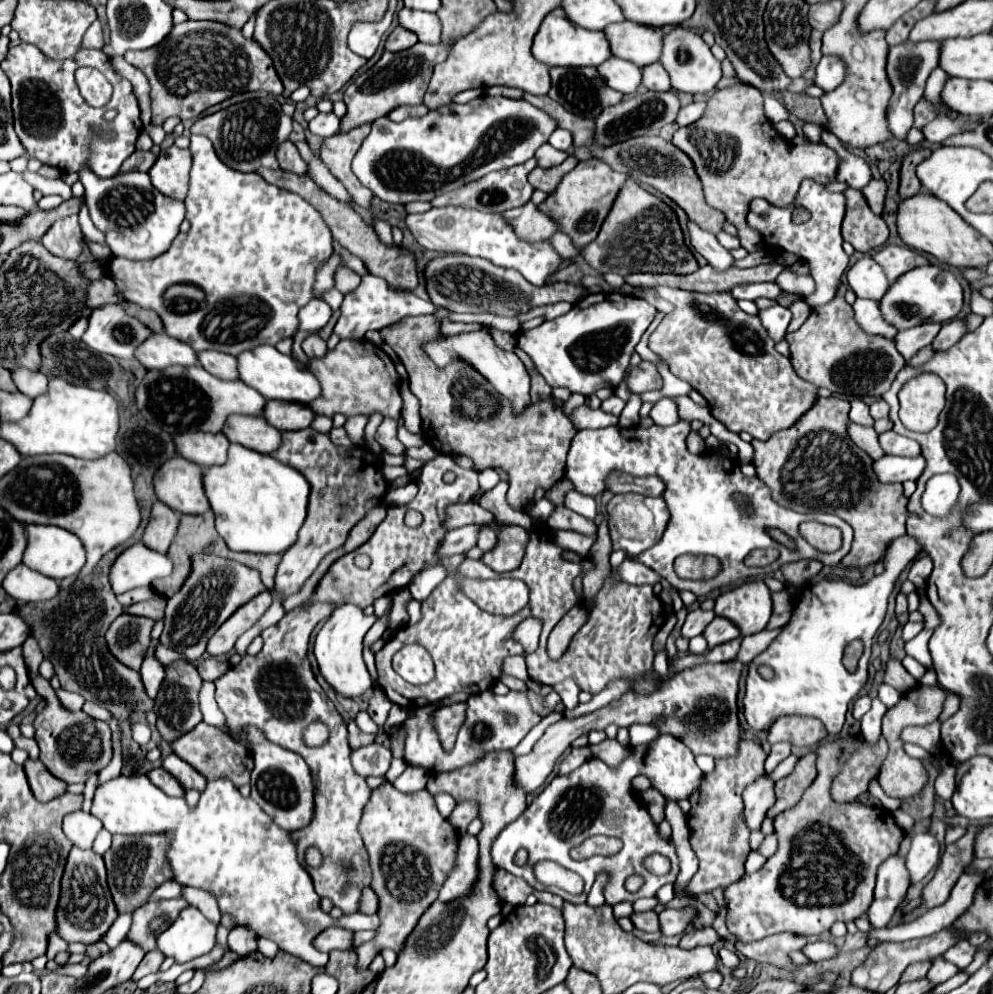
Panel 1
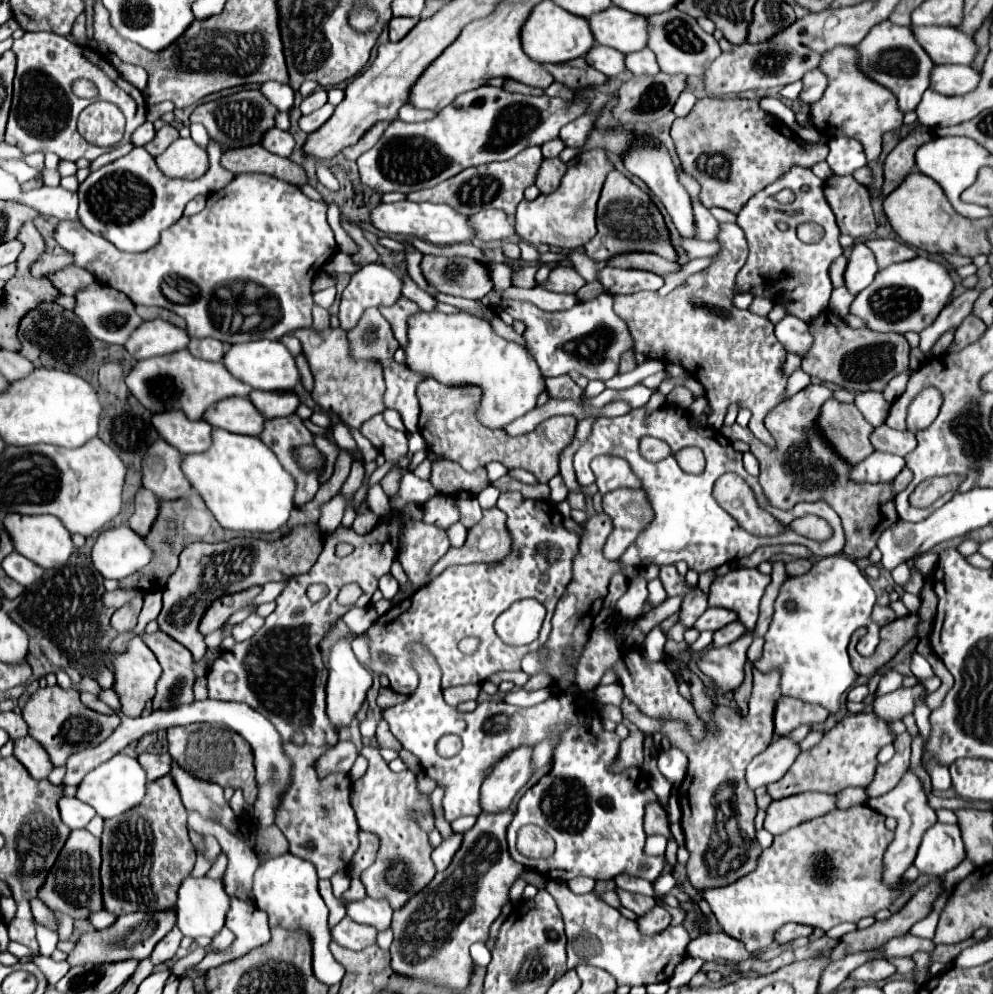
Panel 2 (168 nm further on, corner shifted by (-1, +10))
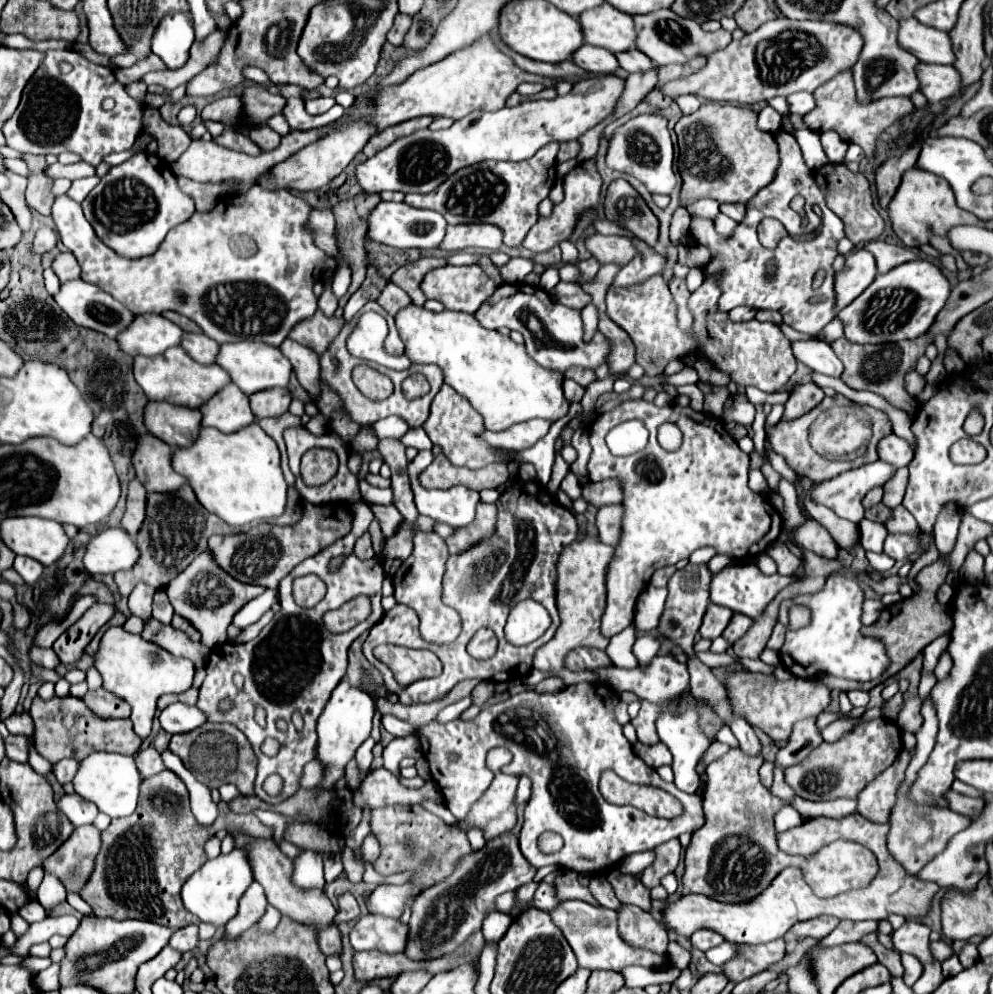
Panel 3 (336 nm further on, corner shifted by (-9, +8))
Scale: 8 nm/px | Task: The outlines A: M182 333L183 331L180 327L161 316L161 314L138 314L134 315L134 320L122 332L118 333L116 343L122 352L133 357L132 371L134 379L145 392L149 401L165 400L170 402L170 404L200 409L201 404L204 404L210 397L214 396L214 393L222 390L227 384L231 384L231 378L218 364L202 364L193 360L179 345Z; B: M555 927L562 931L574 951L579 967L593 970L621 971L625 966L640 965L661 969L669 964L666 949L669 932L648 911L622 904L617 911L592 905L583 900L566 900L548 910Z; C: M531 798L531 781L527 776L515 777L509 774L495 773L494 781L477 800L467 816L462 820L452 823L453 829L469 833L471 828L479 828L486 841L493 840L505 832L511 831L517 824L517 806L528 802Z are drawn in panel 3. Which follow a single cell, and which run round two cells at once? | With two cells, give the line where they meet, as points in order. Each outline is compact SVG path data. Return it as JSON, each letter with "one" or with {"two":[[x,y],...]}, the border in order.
{"A":{"two":[[179,345],[168,347],[161,353],[153,356],[141,354],[132,356]]},"B":{"two":[[617,911],[617,932],[625,941],[631,946],[664,953]]},"C":{"two":[[519,777],[513,796],[513,803],[516,807]]}}

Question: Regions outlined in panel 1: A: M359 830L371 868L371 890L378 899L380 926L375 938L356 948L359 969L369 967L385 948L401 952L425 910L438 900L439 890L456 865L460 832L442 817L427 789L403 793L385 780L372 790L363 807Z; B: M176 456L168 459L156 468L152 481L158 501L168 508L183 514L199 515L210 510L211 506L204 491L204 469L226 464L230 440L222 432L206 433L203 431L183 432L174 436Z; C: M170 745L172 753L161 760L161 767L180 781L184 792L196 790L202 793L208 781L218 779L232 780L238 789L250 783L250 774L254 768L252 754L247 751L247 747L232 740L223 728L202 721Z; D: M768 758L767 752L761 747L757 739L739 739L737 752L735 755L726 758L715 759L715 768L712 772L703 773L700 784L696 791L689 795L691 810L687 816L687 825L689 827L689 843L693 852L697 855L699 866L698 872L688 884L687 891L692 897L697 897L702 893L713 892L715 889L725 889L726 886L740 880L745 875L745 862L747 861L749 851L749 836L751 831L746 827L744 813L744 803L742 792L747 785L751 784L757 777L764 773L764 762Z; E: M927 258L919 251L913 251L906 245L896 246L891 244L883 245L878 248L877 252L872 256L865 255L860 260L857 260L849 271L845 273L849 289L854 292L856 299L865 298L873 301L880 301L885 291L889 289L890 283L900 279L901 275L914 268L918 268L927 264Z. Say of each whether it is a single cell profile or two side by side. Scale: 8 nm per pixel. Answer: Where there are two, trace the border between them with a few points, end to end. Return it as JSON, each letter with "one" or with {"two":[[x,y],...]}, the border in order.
{"A":"one","B":{"two":[[176,455],[197,463],[203,469]]},"C":{"two":[[172,753],[192,765],[207,781]]},"D":"one","E":{"two":[[873,257],[872,259],[882,269],[890,282]]}}

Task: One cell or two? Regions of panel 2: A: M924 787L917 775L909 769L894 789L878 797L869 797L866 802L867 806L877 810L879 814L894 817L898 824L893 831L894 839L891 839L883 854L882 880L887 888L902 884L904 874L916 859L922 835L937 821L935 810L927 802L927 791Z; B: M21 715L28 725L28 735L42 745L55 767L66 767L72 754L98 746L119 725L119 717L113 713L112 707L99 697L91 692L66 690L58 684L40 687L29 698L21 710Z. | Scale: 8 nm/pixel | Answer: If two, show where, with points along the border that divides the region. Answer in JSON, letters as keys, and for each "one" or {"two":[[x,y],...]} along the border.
{"A":"one","B":{"two":[[79,693],[79,699],[86,706],[101,713],[112,713]]}}

